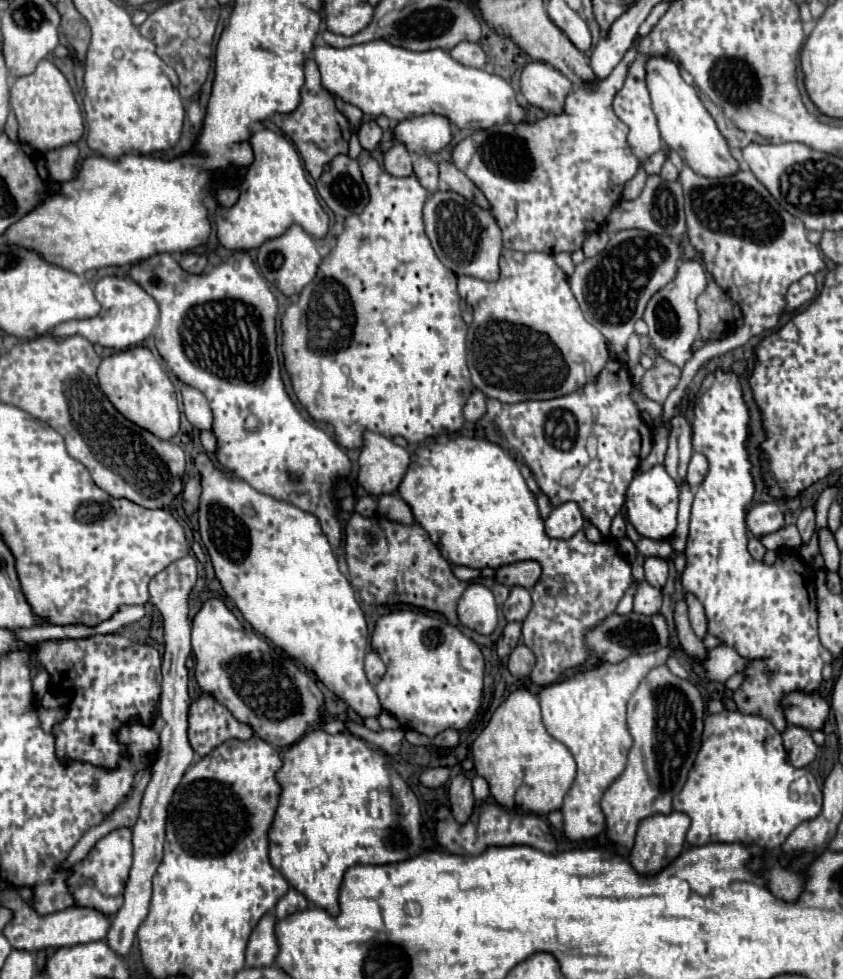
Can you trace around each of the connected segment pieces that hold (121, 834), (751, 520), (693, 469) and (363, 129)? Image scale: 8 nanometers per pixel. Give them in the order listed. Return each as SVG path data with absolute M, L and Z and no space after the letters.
M126 826L112 830L110 834L106 834L96 842L96 846L90 850L90 854L84 860L80 860L70 868L70 876L66 884L76 906L94 908L106 916L114 916L118 912L118 908L122 906L124 886L132 866L132 842L128 834L132 834L132 830Z
M776 502L756 504L746 512L746 526L754 536L764 536L784 526L784 514Z
M694 454L692 460L690 460L690 466L688 466L686 482L688 482L692 488L696 488L696 486L704 480L706 472L708 472L708 460L706 460L706 456L702 456L702 454Z
M364 122L360 126L360 130L358 130L358 140L360 140L360 144L362 144L364 150L372 152L372 150L378 148L378 144L382 140L382 130L378 128L376 122Z

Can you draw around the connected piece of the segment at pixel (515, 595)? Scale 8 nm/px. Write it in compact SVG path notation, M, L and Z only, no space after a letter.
M512 586L510 588L510 596L504 602L504 616L508 622L522 622L526 618L526 614L532 608L532 598L530 592L522 586Z

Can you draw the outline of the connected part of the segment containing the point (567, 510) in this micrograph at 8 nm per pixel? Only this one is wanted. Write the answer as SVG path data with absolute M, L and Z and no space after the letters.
M574 502L560 504L544 520L544 528L550 538L572 538L582 526L584 526L584 518Z

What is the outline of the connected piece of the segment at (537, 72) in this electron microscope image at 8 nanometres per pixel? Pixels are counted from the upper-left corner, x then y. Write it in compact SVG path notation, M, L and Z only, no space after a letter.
M530 62L520 76L520 92L528 106L540 108L546 114L562 114L572 82L546 62Z

